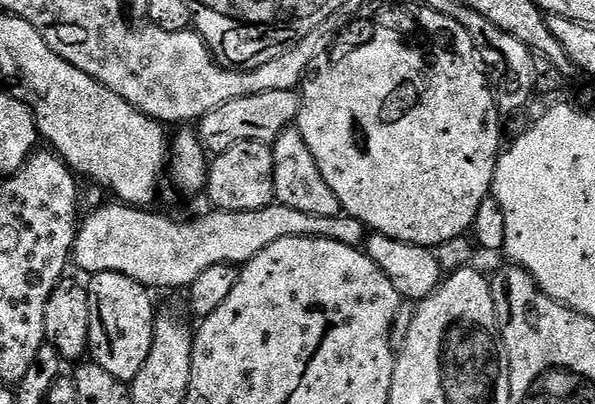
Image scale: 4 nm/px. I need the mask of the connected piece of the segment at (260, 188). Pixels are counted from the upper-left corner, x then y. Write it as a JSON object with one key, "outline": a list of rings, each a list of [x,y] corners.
{"outline":[[[242,141],[219,152],[208,168],[207,194],[212,194],[211,206],[218,211],[253,211],[272,204],[274,189],[274,157],[267,143]]]}

